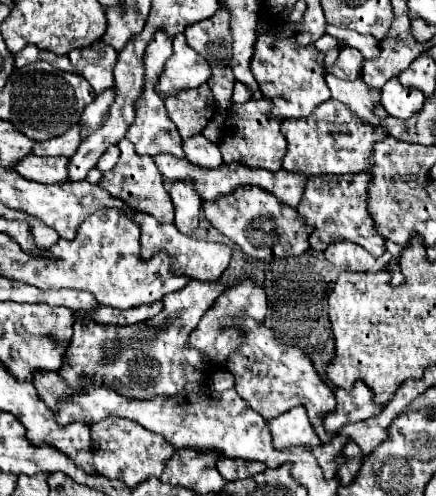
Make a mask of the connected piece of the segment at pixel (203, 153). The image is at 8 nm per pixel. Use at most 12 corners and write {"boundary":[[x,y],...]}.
{"boundary":[[203,134],[185,140],[191,164],[219,168],[223,164],[217,144]]}

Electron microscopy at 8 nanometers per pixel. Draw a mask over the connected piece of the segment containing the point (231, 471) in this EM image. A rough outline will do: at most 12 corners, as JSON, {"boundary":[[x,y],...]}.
{"boundary":[[219,458],[225,480],[249,478],[261,472],[256,462]]}

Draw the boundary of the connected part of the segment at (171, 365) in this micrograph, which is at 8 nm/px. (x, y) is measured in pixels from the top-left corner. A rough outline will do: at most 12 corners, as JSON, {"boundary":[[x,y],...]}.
{"boundary":[[191,280],[133,326],[75,326],[73,390],[149,400],[199,388],[189,330],[229,286]]}

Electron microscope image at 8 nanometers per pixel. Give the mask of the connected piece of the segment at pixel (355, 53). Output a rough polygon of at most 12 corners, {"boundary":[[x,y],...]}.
{"boundary":[[343,48],[331,74],[343,80],[361,76],[363,56],[355,48]]}

